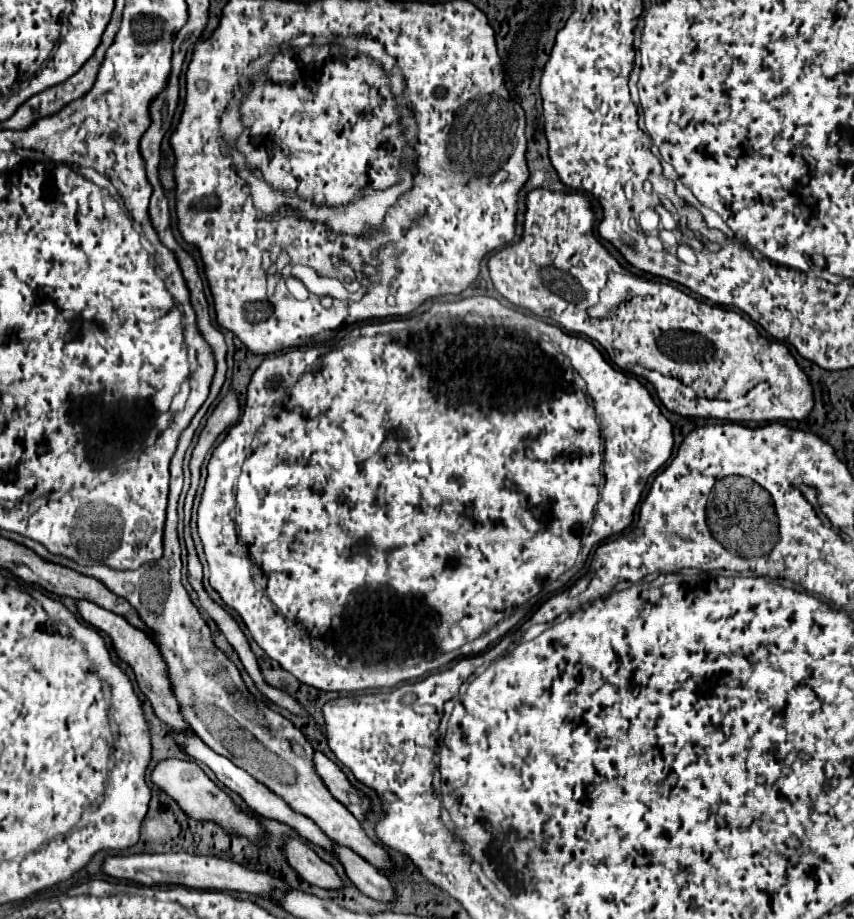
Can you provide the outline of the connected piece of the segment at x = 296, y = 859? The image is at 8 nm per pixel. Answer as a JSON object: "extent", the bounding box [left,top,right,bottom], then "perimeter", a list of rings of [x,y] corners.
{"extent":[284,839,344,889],"perimeter":[[[288,839],[284,851],[286,851],[288,863],[296,869],[296,873],[304,881],[308,881],[312,885],[318,885],[318,887],[324,887],[324,889],[342,889],[344,887],[344,881],[338,877],[334,867],[324,863],[300,839]]]}

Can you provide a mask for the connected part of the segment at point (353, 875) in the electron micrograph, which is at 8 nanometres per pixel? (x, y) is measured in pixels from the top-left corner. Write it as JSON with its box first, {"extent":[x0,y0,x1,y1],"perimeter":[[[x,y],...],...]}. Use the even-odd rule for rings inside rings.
{"extent":[334,843,396,903],"perimeter":[[[334,843],[336,855],[340,859],[340,863],[346,869],[348,879],[370,899],[374,901],[382,901],[382,903],[394,903],[396,901],[396,893],[394,893],[394,885],[388,877],[384,877],[376,867],[372,867],[368,861],[364,861],[360,855],[352,853],[352,849],[340,847],[338,843]]]}

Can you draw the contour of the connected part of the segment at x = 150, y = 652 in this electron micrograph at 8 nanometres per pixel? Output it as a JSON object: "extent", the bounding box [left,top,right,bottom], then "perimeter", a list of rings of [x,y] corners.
{"extent":[78,601,190,733],"perimeter":[[[78,601],[78,611],[80,611],[82,619],[84,619],[88,625],[92,625],[92,627],[96,627],[96,629],[108,633],[108,637],[114,641],[114,647],[116,647],[118,657],[120,657],[122,661],[126,661],[126,663],[134,669],[138,687],[140,687],[140,691],[150,699],[150,703],[152,703],[156,715],[158,715],[168,727],[172,727],[174,731],[180,731],[180,733],[182,733],[182,731],[188,731],[190,725],[188,725],[188,721],[184,719],[184,715],[180,713],[180,703],[178,703],[178,699],[176,699],[176,695],[174,695],[174,691],[172,691],[172,683],[170,683],[170,677],[168,677],[168,665],[164,665],[164,659],[162,659],[160,651],[156,649],[156,643],[154,643],[148,635],[144,635],[144,631],[132,627],[124,617],[120,617],[120,615],[116,615],[116,613],[108,613],[106,609],[96,607],[94,603]]]}

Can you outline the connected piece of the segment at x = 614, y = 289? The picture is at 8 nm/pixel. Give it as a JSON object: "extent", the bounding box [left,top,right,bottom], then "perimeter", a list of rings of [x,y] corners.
{"extent":[586,275,660,318],"perimeter":[[[608,275],[608,281],[606,286],[600,292],[600,300],[597,305],[590,307],[586,313],[590,318],[608,318],[611,315],[611,311],[614,307],[618,306],[626,300],[626,298],[634,296],[654,296],[660,291],[660,284],[651,280],[643,280],[643,278],[637,275]]]}

